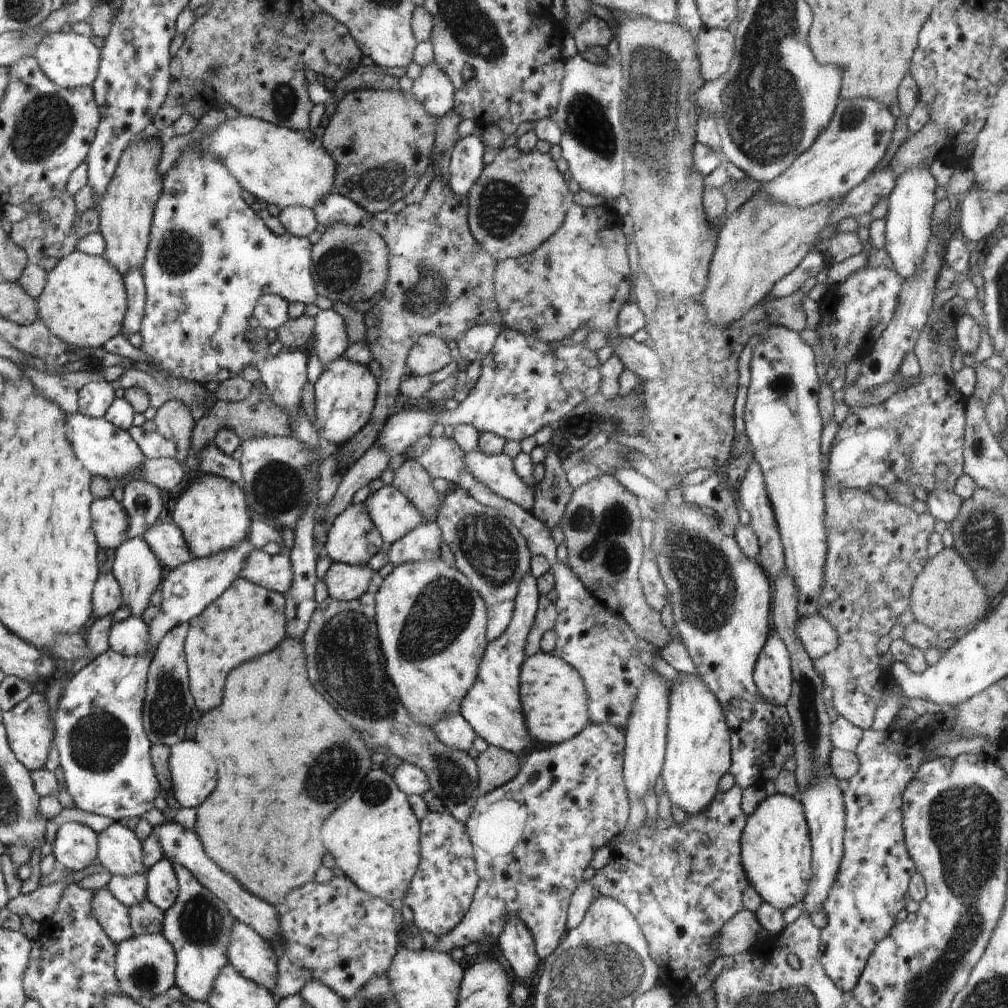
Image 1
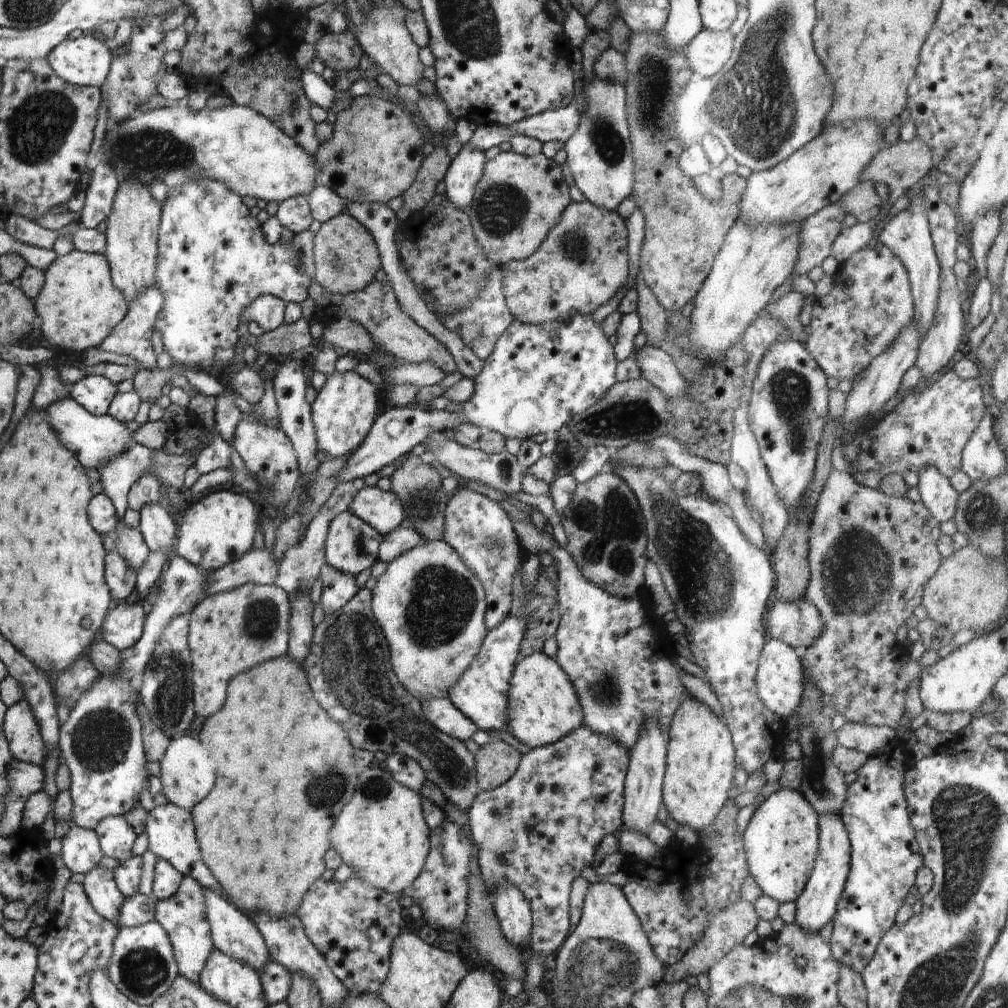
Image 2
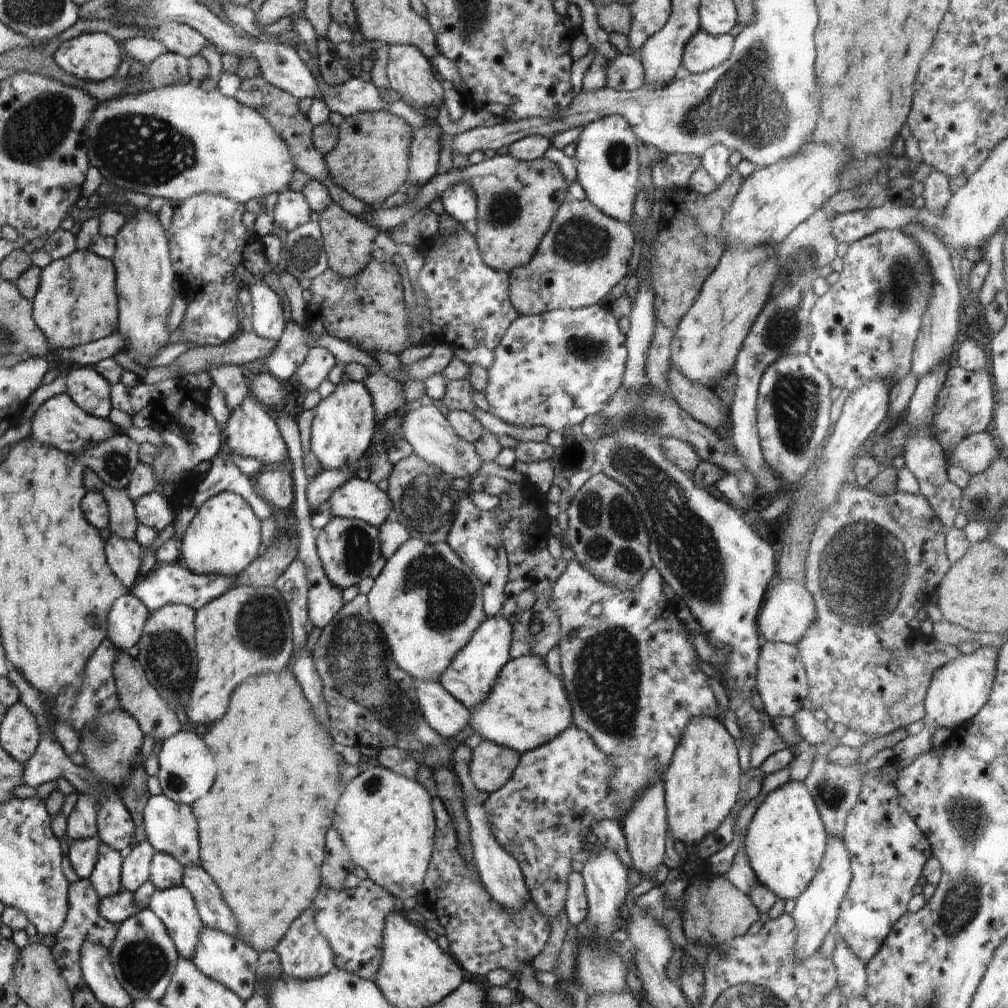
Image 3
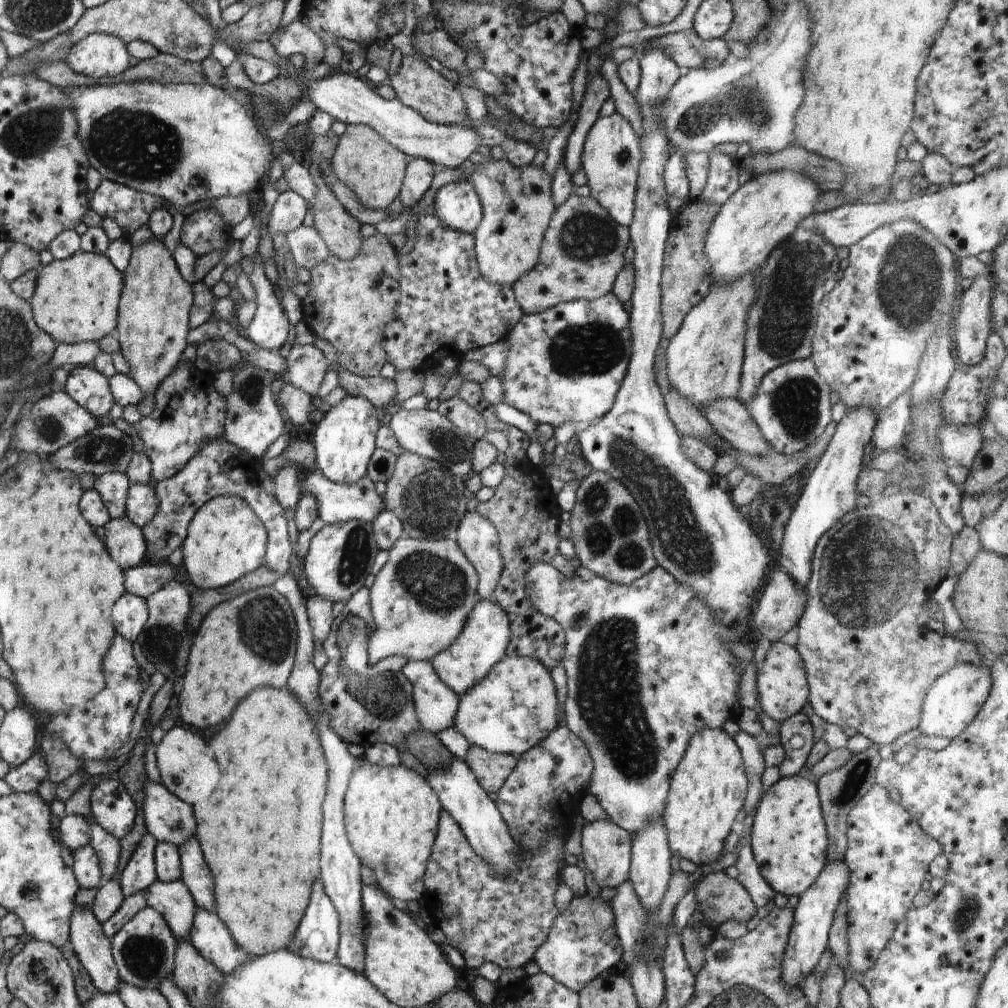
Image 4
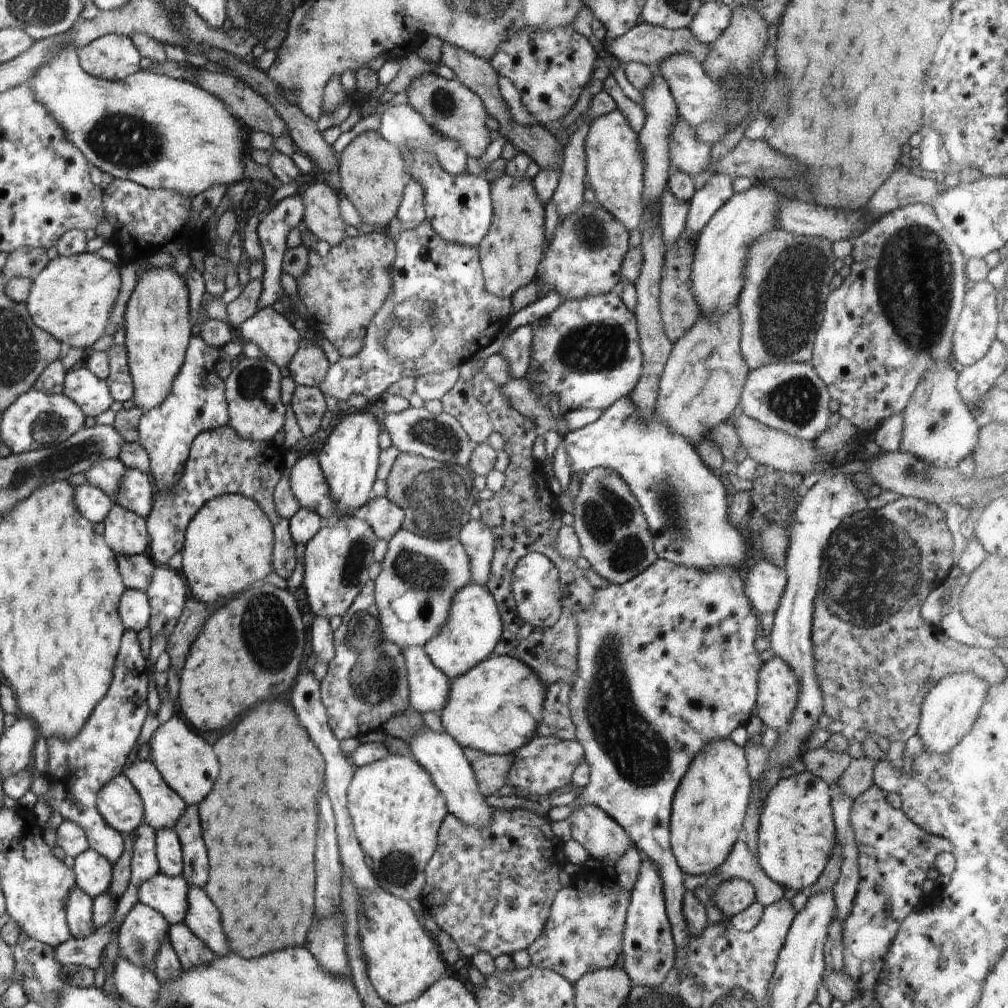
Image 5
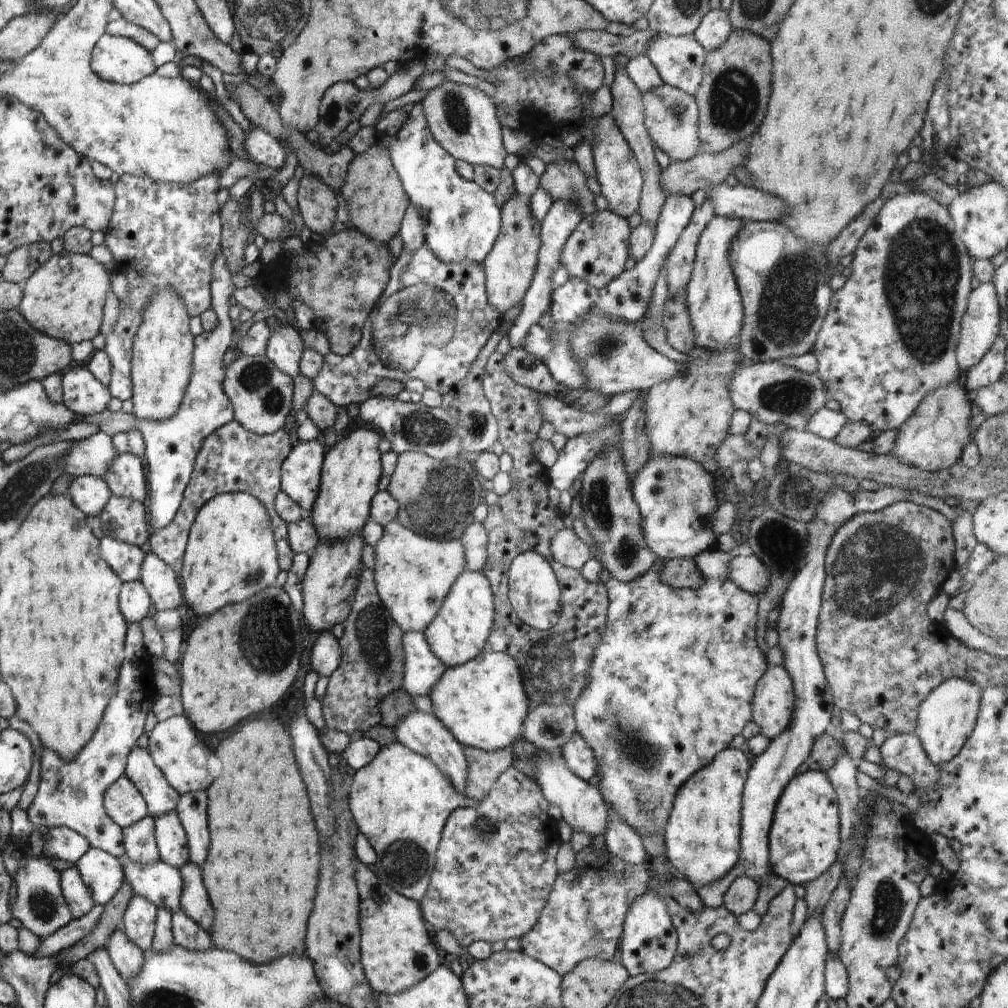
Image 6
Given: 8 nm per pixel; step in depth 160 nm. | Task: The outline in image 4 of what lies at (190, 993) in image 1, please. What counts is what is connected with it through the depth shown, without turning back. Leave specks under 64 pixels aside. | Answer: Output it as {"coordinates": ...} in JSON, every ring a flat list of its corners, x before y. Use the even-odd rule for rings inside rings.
{"coordinates":[[156,879,144,894,147,906,165,918,173,935,189,940,197,906,183,881,163,883]]}

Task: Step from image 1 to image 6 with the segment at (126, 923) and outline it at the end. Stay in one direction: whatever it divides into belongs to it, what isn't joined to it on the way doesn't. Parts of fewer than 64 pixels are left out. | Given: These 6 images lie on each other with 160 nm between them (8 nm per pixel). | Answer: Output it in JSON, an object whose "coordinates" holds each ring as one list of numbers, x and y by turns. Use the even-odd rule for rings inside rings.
{"coordinates":[[130,623,124,662,120,666,116,696,110,704,84,750,71,761,66,761,52,749,42,748,40,784,34,801,26,814,34,828,40,826,68,827,79,832,91,847,102,849,112,856,122,859,125,856,123,828,120,828,105,811,103,798,106,789,125,774,125,762,136,740,144,732,144,721,154,704,157,688,154,670,151,667,152,654,143,641,143,632,138,623]]}

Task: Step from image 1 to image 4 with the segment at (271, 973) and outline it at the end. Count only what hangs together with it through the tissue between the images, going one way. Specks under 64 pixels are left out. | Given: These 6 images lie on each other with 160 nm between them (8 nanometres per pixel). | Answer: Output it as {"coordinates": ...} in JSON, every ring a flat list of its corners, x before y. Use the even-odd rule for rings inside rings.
{"coordinates":[[191,837,178,848,181,858,181,880,188,887,198,909,215,913,214,878,206,868,198,840]]}

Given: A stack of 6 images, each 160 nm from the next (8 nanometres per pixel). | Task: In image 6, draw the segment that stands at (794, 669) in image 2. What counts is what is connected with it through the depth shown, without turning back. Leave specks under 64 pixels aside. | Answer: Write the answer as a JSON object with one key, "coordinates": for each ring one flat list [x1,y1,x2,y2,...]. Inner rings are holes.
{"coordinates":[[769,666,758,680,752,703,752,720,760,726,760,733,771,741,792,720,796,695,793,680,781,666]]}

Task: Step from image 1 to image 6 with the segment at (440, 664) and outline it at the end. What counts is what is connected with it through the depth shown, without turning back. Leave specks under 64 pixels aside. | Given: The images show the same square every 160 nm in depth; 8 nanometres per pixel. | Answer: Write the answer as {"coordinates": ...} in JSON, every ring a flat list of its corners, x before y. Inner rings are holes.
{"coordinates":[[396,520,383,528,382,537,374,549,376,560,373,571,375,572,375,583,381,603,403,634,409,632,423,633,438,614,452,584,465,570,465,552,461,540,441,541,423,537,402,526]]}

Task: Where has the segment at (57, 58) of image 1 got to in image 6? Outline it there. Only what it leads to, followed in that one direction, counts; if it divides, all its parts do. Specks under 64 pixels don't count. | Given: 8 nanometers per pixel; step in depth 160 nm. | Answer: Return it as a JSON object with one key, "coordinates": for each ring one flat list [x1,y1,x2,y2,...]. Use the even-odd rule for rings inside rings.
{"coordinates":[[105,33,92,52,92,69,99,77,131,85,156,71,151,52,130,37]]}

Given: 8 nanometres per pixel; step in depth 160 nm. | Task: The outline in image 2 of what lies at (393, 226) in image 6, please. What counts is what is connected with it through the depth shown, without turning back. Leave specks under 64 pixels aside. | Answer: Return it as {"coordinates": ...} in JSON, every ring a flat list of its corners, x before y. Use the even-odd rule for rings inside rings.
{"coordinates":[[374,94,354,97,351,102,350,107,337,113,332,137,319,144,316,160,321,172,314,186,330,188,343,200,387,205,390,200,402,196,414,182,425,157,433,152,433,146,423,138,419,130,419,122,400,104,397,105]]}

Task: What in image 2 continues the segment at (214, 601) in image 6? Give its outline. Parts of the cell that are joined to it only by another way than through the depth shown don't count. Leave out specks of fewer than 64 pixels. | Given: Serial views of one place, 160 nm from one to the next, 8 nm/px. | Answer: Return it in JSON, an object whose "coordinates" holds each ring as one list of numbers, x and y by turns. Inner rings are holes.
{"coordinates":[[216,490,193,500,180,521,180,534,174,552,182,559,210,572,239,560,253,549,256,531,261,528,257,508,248,496,228,490]]}

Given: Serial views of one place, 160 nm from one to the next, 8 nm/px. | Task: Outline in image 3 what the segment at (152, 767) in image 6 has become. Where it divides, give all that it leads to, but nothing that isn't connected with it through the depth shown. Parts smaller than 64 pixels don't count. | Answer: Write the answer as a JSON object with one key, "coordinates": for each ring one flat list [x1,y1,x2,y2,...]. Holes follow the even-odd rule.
{"coordinates":[[164,794,150,796,143,810,143,820,146,834,144,838,152,844,156,852,174,856,184,868,200,864,198,826,196,826,196,816,190,806,173,802]]}

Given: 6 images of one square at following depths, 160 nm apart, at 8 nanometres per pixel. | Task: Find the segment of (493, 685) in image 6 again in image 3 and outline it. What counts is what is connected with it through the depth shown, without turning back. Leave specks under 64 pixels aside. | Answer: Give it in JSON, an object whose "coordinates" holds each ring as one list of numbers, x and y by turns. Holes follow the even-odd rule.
{"coordinates":[[537,655,520,656,504,664,486,700,472,710,468,724,482,739,520,754,539,748,574,726,561,678,554,676]]}

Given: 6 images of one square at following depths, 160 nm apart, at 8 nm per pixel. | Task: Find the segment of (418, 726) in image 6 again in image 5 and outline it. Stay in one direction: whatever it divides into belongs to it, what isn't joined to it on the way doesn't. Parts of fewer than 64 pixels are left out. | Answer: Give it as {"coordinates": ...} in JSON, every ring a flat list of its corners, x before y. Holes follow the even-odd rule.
{"coordinates":[[428,728,415,736,409,744,413,758,433,778,435,787,443,794,450,814,459,818,465,825,484,829,491,823,494,811,486,804,485,796,479,791,474,771,461,747,448,733,439,733]]}

